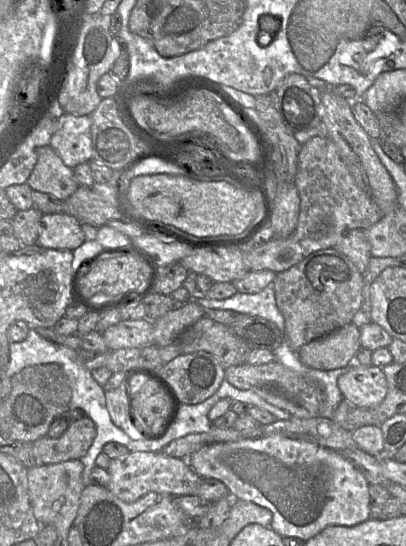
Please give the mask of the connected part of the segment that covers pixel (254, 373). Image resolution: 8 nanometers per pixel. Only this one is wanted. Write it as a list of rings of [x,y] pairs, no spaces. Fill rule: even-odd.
[[[277,360],[260,365],[245,362],[229,366],[225,369],[225,378],[236,388],[251,390],[268,403],[299,418],[309,419],[319,416],[320,405],[325,398],[324,388],[319,381],[299,374]]]

